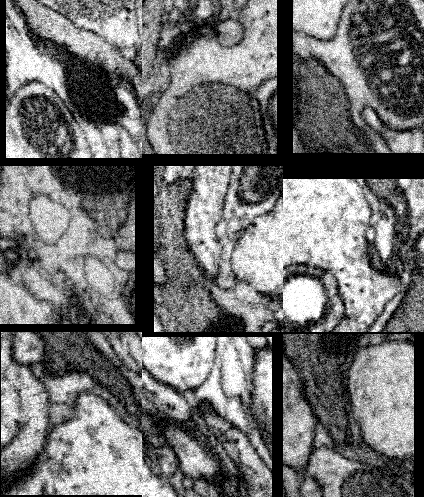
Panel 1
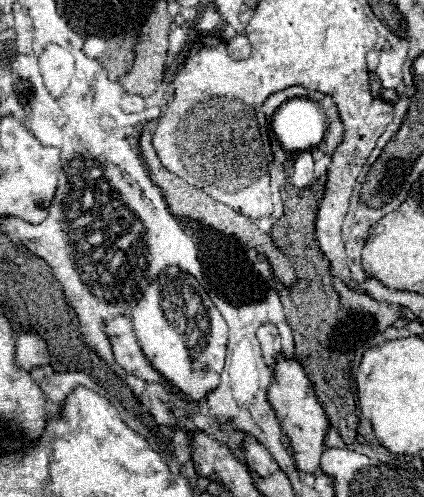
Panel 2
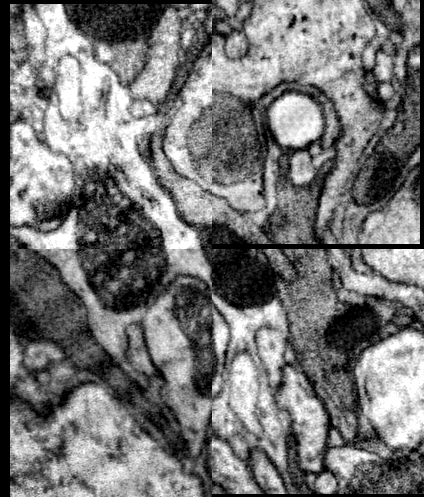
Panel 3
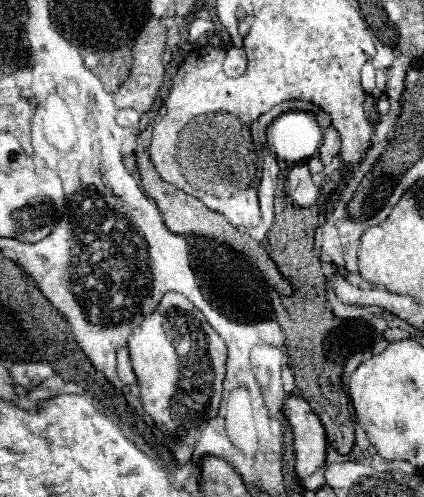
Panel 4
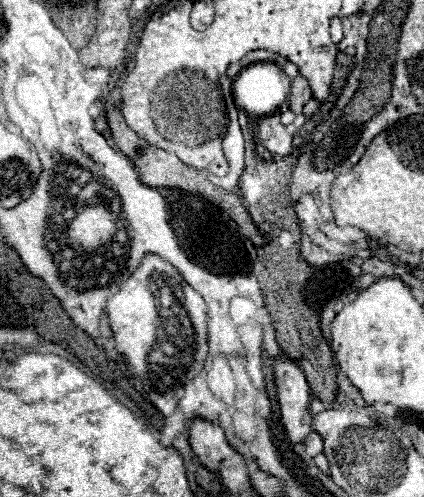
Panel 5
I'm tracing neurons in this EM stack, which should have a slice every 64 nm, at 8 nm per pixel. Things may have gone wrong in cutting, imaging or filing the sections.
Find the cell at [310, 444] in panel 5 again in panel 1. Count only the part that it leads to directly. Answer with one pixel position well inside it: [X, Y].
[311, 489]

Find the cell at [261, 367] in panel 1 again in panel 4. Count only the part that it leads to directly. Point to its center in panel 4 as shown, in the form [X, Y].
[309, 435]

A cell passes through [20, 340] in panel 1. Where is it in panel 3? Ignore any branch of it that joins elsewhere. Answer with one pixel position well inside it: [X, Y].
[41, 356]

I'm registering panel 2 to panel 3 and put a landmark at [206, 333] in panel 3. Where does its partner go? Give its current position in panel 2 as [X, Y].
[196, 334]

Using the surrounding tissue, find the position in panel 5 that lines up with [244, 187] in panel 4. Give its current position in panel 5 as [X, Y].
[215, 138]

